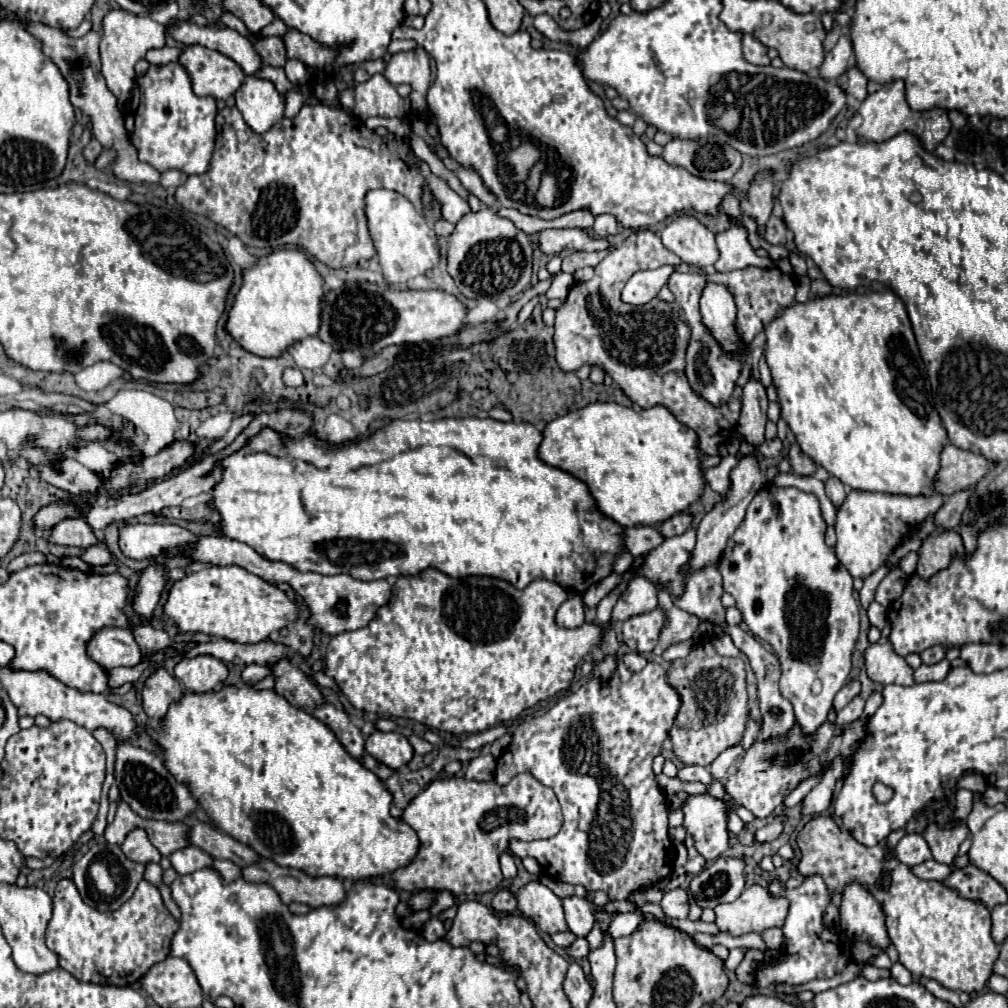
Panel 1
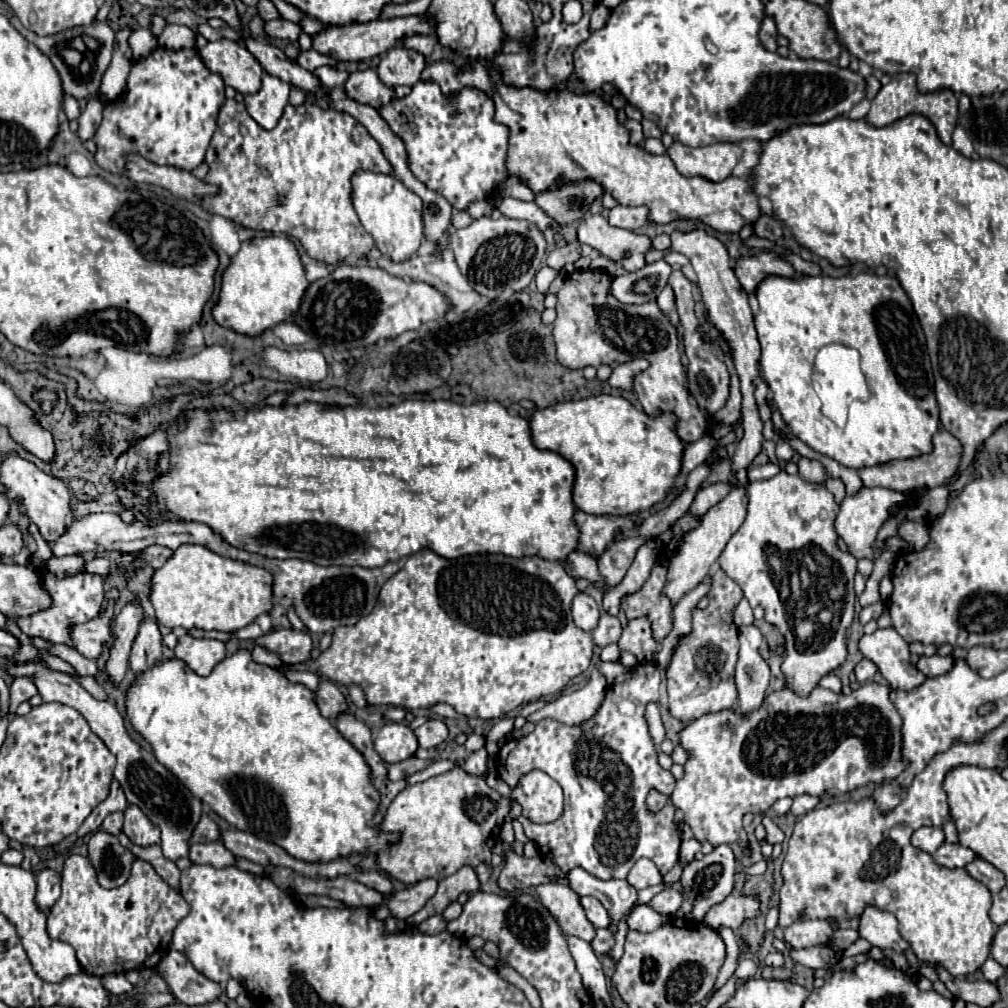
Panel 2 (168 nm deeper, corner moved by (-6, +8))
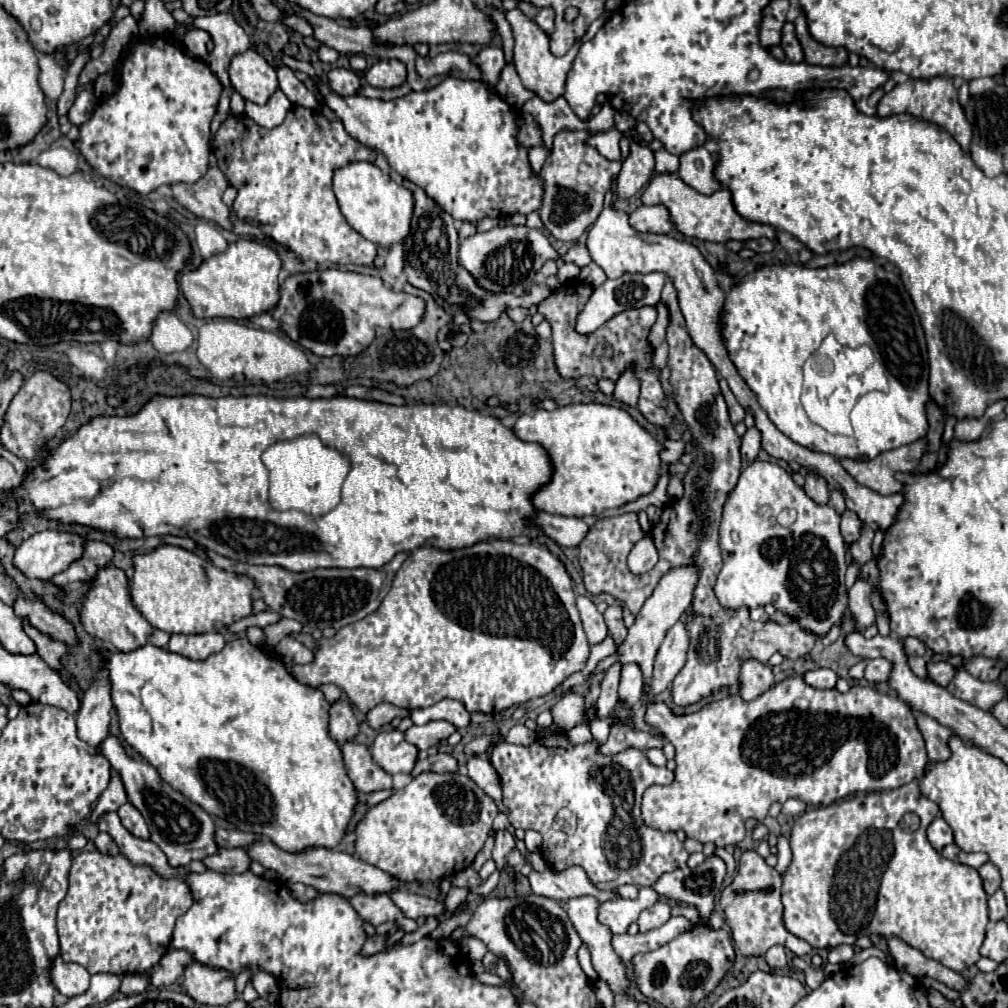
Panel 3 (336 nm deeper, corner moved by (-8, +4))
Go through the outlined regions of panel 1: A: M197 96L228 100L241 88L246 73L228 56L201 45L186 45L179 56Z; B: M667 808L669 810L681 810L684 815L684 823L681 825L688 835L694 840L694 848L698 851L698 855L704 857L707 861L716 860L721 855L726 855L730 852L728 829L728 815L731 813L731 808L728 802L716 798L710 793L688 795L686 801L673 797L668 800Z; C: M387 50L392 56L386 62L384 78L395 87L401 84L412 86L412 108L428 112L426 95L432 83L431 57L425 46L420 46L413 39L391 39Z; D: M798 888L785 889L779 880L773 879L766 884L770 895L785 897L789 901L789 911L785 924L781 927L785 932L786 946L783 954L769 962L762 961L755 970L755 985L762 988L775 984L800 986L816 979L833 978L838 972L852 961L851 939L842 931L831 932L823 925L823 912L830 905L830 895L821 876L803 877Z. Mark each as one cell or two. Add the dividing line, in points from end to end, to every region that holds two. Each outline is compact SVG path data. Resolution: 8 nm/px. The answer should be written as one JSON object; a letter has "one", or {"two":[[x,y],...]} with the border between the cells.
{"A":"one","B":"one","C":{"two":[[419,46],[396,52],[392,55]]},"D":"one"}

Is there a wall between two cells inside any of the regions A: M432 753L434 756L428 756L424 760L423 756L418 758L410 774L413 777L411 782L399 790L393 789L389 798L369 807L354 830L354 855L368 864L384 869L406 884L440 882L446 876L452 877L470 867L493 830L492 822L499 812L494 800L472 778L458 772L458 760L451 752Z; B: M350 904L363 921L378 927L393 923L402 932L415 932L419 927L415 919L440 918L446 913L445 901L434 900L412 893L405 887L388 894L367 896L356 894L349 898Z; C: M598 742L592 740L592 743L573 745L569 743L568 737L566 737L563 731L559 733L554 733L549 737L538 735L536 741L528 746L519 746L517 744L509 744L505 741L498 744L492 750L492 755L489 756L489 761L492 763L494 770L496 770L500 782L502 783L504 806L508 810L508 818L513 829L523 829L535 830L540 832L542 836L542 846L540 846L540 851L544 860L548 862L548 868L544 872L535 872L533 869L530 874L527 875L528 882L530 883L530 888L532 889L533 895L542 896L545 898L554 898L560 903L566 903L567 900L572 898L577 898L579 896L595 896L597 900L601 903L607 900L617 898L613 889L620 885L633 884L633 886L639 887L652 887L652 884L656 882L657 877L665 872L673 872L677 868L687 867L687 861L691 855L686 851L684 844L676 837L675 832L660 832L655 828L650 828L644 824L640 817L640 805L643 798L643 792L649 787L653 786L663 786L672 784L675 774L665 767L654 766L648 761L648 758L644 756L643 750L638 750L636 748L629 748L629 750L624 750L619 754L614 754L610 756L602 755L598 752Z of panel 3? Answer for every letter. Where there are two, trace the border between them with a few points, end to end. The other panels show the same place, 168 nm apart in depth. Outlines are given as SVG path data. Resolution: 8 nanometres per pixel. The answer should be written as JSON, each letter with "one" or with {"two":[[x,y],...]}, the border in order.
{"A":{"two":[[457,771],[422,771],[413,777]]},"B":{"two":[[390,895],[391,900],[408,917],[414,919]]},"C":{"two":[[549,867],[562,870],[571,865],[578,865],[596,887],[612,891]]}}

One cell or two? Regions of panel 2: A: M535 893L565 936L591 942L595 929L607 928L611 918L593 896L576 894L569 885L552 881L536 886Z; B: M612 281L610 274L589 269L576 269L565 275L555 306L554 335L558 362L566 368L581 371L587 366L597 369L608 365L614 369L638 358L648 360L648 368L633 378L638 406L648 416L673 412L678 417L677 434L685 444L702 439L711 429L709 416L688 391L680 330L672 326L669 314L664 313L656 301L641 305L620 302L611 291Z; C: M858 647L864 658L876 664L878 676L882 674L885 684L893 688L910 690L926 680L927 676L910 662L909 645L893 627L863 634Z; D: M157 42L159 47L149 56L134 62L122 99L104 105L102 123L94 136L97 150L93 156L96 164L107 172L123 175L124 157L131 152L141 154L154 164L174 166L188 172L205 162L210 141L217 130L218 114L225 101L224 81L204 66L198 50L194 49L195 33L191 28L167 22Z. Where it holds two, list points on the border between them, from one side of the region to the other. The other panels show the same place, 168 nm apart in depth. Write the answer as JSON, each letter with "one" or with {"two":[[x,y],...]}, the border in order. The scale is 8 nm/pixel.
{"A":{"two":[[579,897],[578,901],[585,917],[595,928]]},"B":"one","C":"one","D":{"two":[[159,47],[174,49],[183,47],[193,48]]}}

